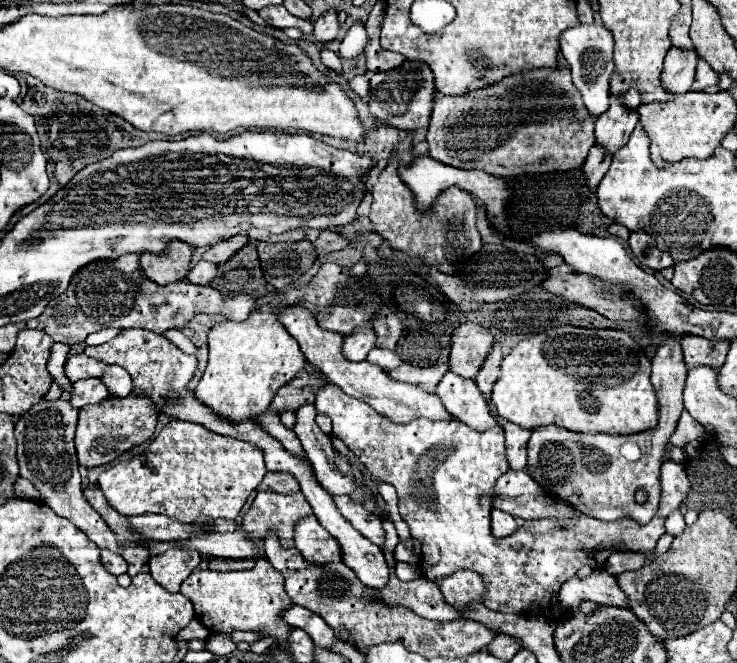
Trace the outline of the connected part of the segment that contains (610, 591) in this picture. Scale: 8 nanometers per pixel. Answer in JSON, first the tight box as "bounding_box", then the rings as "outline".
{"bounding_box":[559,570,627,614],"outline":[[[593,570],[587,578],[573,576],[559,590],[559,602],[569,614],[579,612],[579,606],[585,600],[603,606],[627,606],[627,596],[617,586],[615,576],[605,570]]]}

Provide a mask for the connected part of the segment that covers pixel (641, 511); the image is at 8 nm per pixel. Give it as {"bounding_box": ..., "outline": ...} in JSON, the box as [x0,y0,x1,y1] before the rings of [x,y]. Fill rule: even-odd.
{"bounding_box":[527,336,687,524],"outline":[[[667,336],[659,346],[657,352],[651,360],[653,368],[651,368],[651,382],[659,394],[659,424],[653,430],[647,432],[637,432],[637,434],[627,434],[627,436],[611,436],[611,434],[583,434],[583,432],[567,432],[565,428],[559,426],[543,426],[533,430],[529,444],[527,444],[527,452],[529,452],[529,462],[527,462],[527,472],[543,486],[545,492],[553,492],[557,494],[561,500],[573,504],[575,508],[579,508],[579,512],[593,516],[597,520],[619,520],[623,516],[629,516],[633,520],[637,520],[639,524],[645,524],[653,518],[653,514],[657,512],[659,506],[659,468],[665,460],[665,446],[669,436],[673,434],[677,420],[683,412],[683,384],[687,378],[687,366],[683,364],[683,354],[681,354],[681,344],[679,338],[675,336]],[[629,448],[637,448],[637,454],[629,452]],[[637,490],[645,490],[647,492],[647,502],[645,504],[635,504],[635,492]]]}

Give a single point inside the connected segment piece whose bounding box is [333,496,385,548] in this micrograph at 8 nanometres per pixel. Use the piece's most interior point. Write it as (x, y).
(370, 526)

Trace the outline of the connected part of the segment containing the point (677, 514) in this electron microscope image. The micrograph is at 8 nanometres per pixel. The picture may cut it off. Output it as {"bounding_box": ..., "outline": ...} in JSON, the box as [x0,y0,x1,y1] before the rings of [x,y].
{"bounding_box":[665,510,685,536],"outline":[[[675,510],[675,512],[665,520],[665,532],[667,532],[669,536],[679,536],[681,530],[685,530],[683,510]]]}

